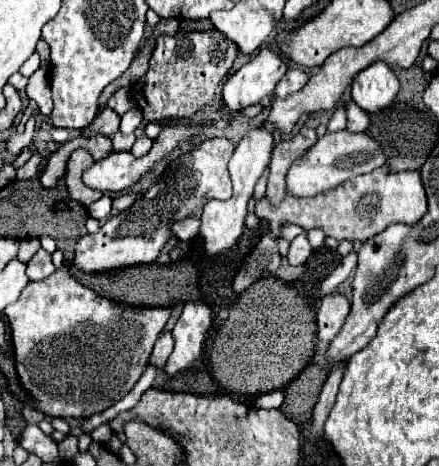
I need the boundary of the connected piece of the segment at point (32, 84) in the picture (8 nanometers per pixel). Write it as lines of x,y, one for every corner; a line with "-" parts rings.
44,68
36,70
36,72
30,76
28,86
26,86
26,94
28,94
28,98
32,98
32,100
38,102
40,114
50,116
48,112
52,112
52,94
50,94
50,84
48,84
46,70
44,70

